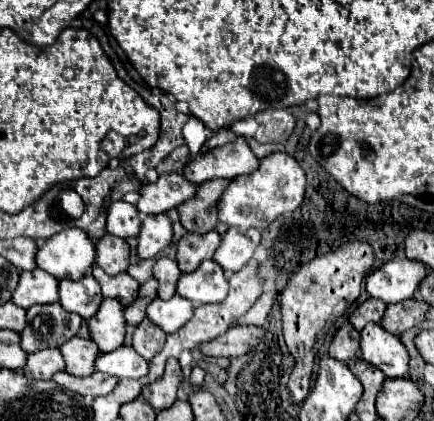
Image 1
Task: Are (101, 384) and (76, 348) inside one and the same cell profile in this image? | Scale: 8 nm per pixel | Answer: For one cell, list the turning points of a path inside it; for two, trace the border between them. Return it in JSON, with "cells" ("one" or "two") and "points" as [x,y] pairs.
{"cells":"two","points":[[66,371],[67,373],[70,373],[71,375],[76,375],[77,377],[86,377],[95,374],[96,372]]}

